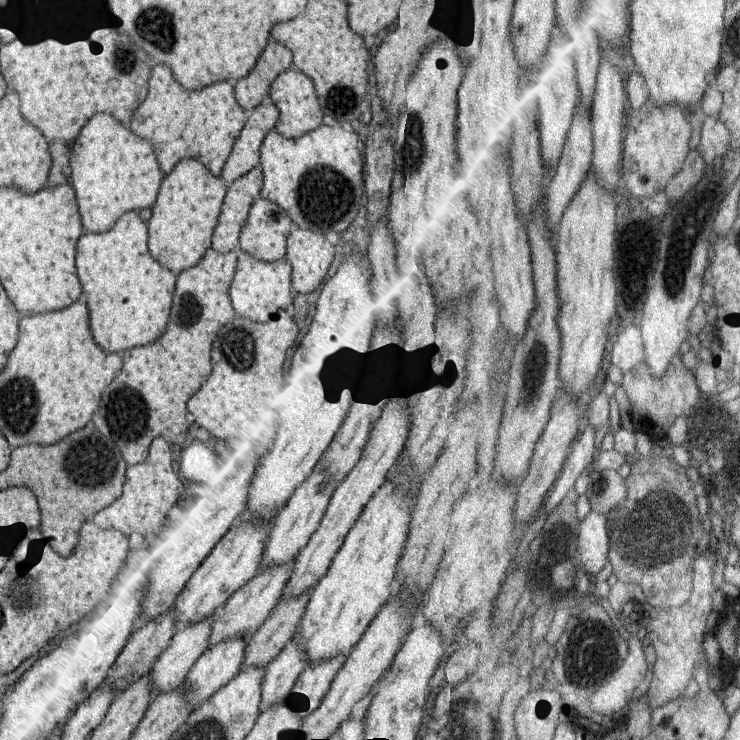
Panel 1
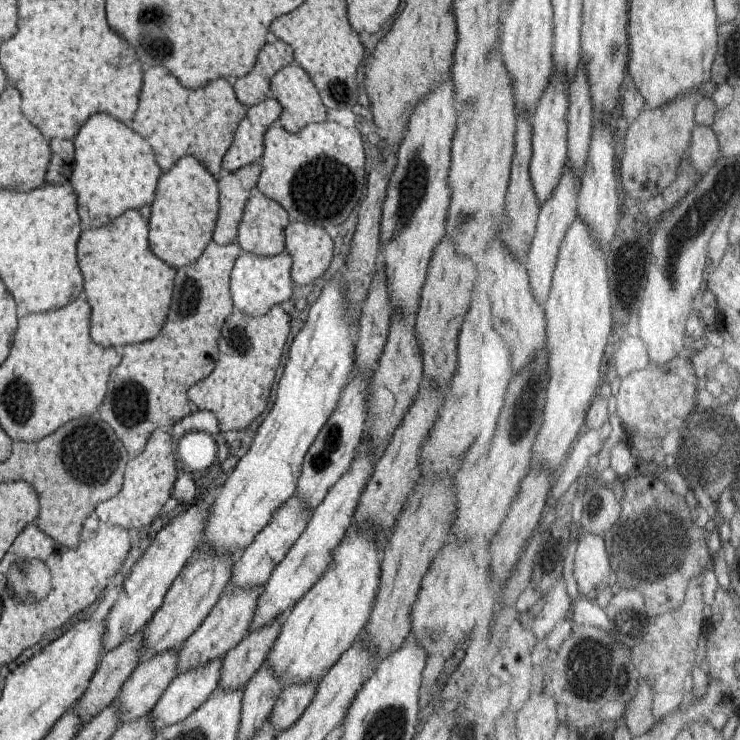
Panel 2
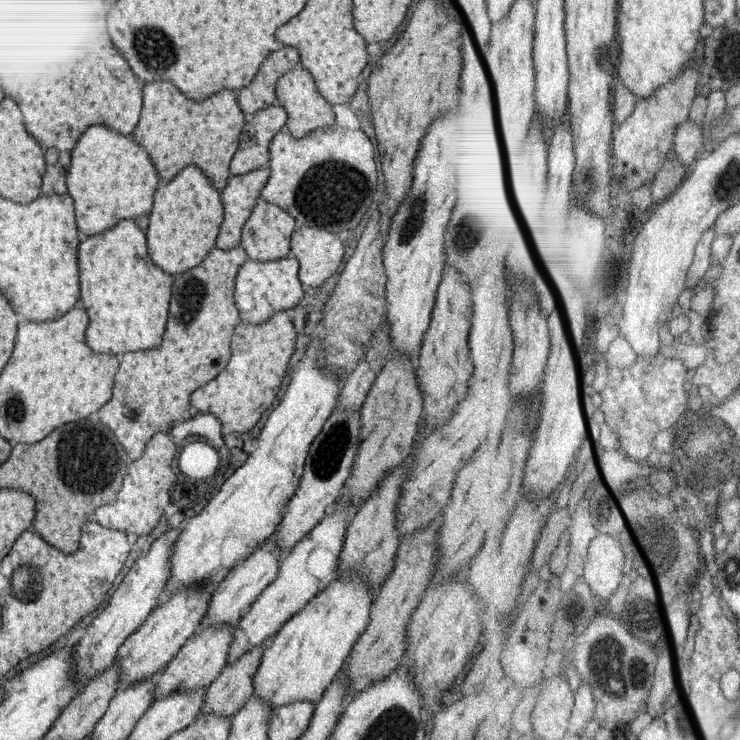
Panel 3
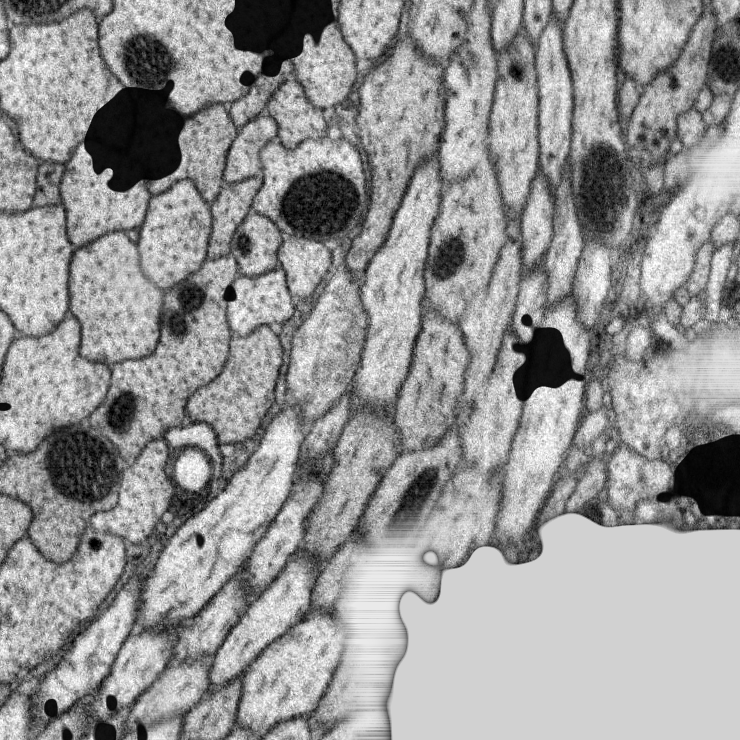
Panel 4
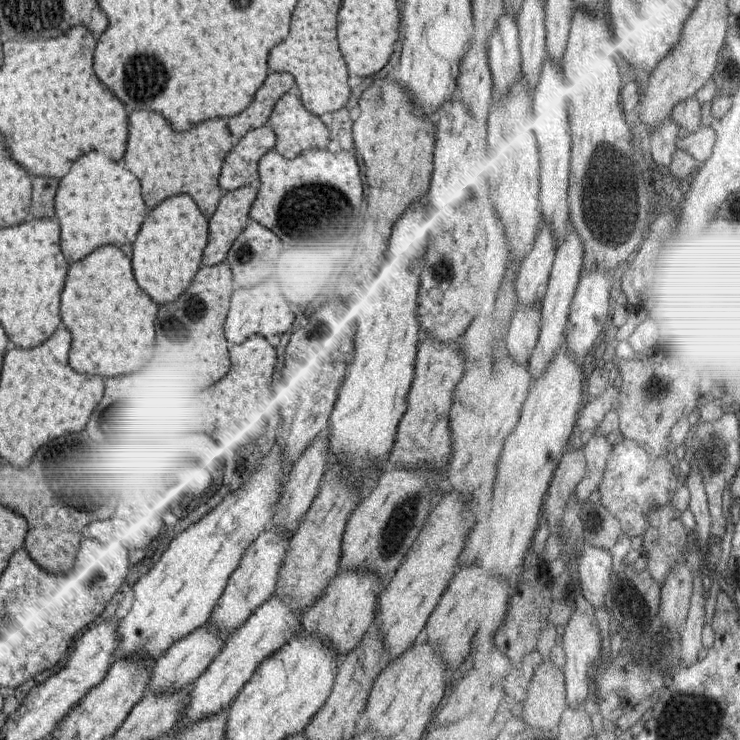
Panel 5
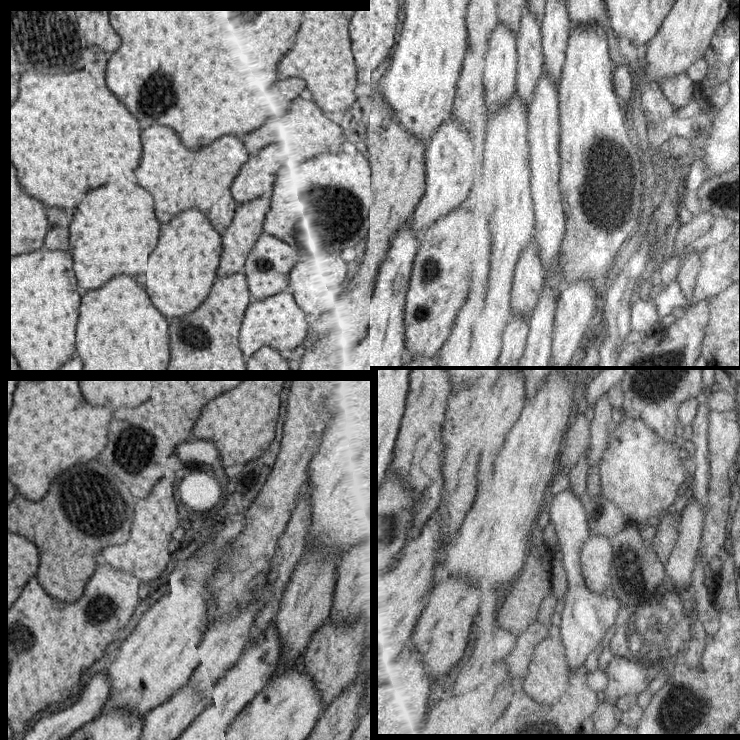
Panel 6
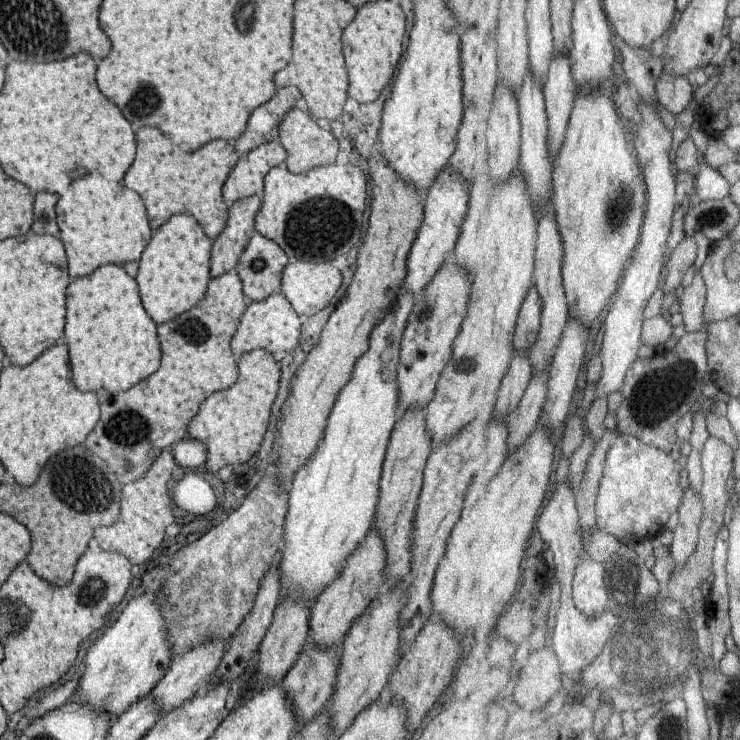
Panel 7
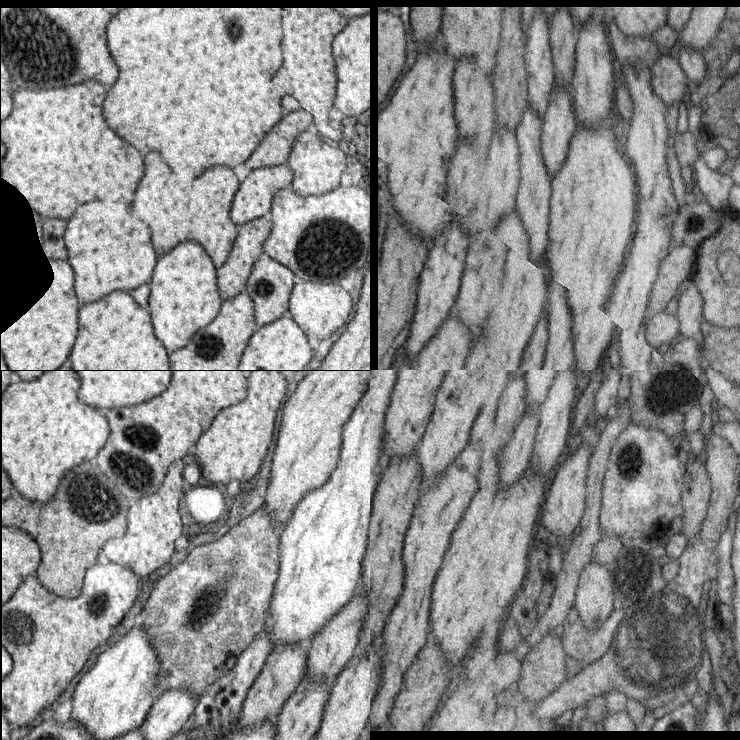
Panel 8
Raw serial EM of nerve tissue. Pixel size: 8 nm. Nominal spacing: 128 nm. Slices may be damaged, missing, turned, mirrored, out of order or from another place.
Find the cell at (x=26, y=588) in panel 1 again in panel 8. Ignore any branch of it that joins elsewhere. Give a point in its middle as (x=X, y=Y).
(x=49, y=639)

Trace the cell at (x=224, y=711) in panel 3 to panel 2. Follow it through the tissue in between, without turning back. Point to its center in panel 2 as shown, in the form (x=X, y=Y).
(x=239, y=665)

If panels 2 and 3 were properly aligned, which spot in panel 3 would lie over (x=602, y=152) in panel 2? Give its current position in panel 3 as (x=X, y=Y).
(x=591, y=156)

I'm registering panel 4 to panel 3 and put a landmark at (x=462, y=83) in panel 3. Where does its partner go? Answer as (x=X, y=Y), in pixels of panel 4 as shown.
(x=450, y=87)

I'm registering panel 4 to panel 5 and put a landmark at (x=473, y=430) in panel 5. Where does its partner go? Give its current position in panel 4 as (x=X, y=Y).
(x=470, y=433)

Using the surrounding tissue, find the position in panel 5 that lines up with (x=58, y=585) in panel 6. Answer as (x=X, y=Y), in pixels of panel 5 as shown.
(x=44, y=564)

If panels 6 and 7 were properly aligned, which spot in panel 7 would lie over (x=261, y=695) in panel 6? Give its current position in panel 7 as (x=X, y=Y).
(x=254, y=688)

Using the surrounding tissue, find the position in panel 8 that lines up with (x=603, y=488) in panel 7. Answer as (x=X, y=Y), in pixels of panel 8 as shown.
(x=610, y=486)

